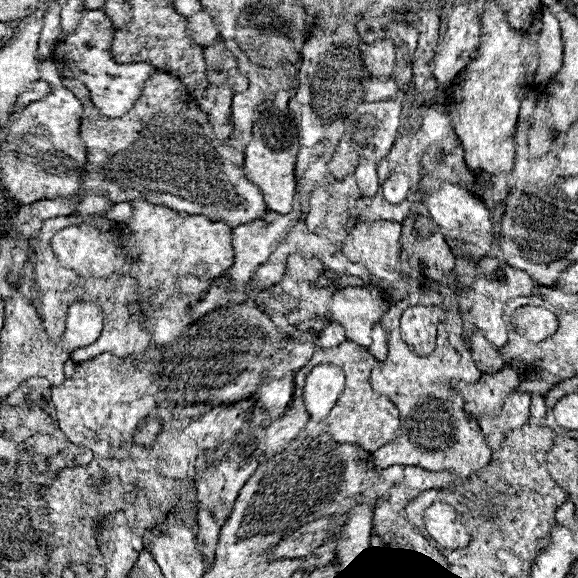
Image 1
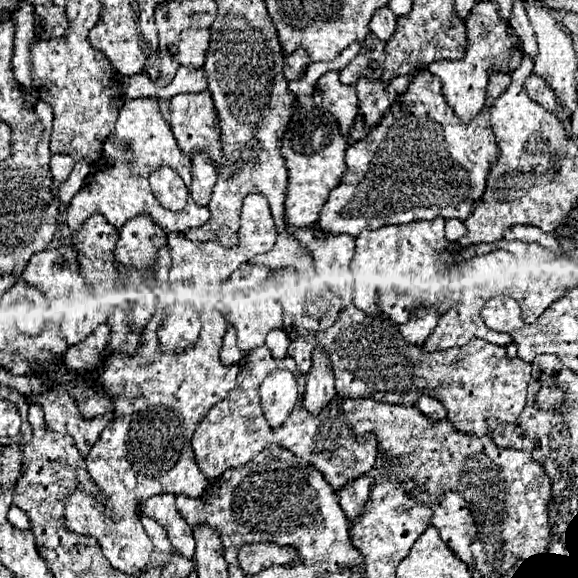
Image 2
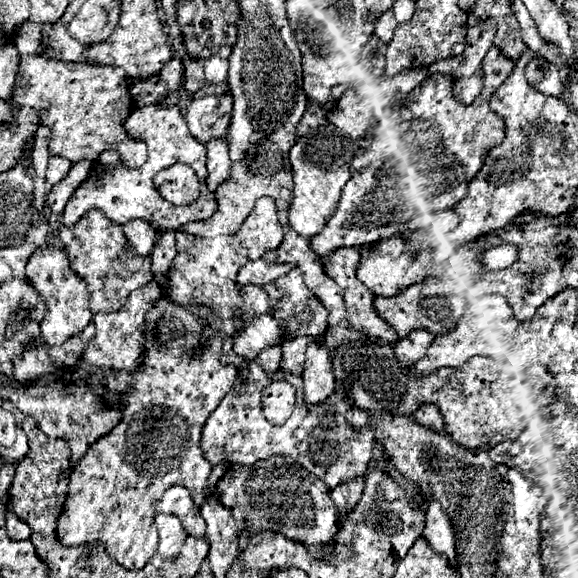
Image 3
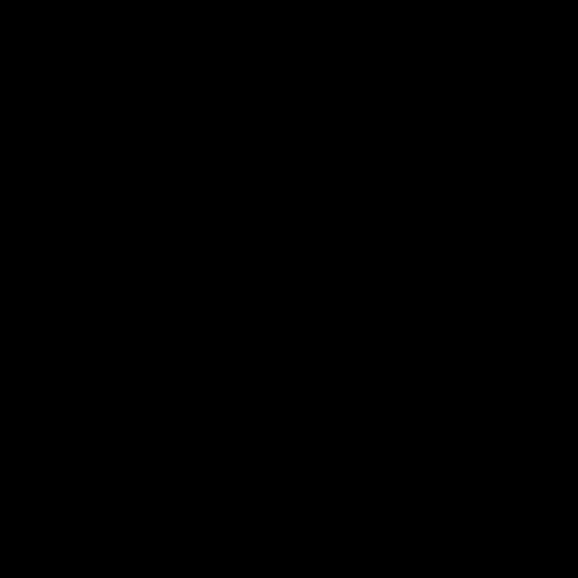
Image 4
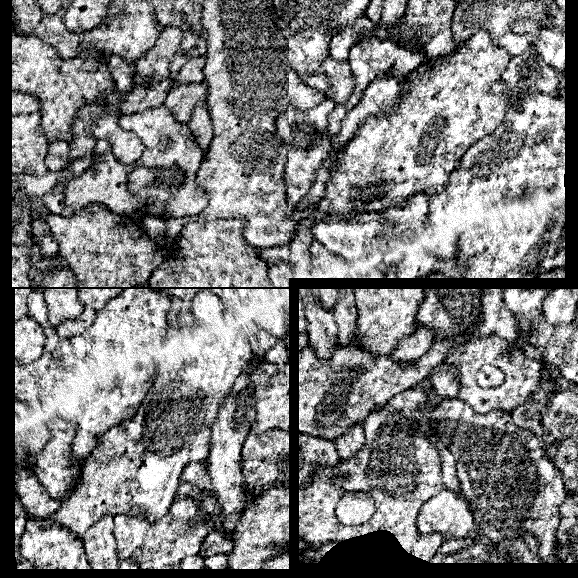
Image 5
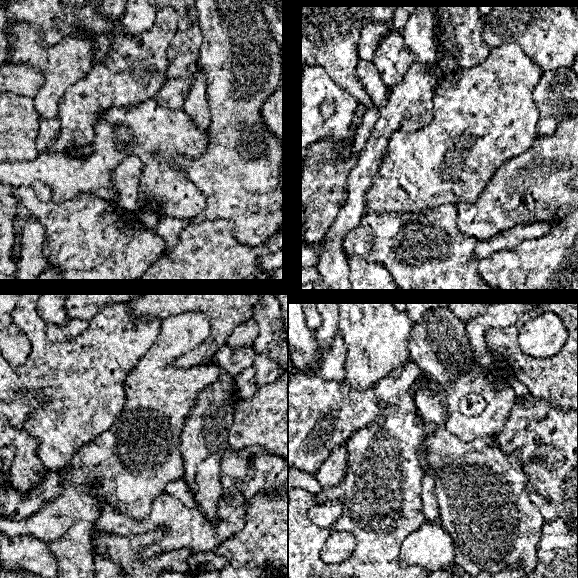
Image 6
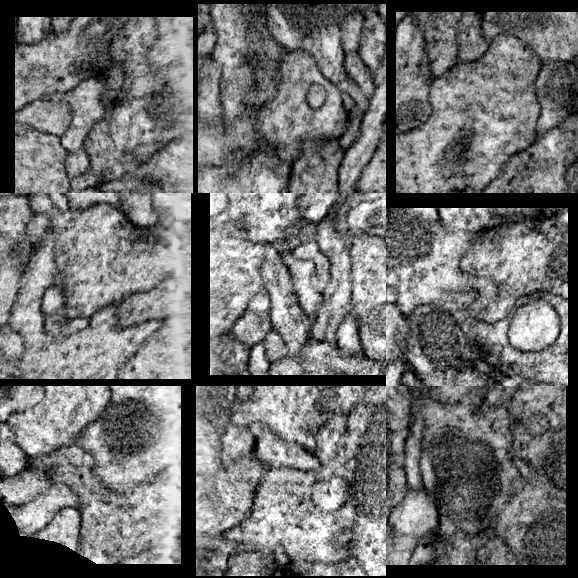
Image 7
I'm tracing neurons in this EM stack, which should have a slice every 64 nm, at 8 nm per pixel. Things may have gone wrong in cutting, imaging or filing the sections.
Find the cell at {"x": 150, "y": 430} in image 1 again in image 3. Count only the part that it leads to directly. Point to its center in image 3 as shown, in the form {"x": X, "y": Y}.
{"x": 429, "y": 416}

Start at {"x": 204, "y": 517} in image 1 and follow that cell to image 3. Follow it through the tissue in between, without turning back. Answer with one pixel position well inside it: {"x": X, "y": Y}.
{"x": 346, "y": 497}

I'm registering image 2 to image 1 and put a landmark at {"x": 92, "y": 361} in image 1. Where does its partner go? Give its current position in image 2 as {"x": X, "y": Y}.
{"x": 491, "y": 345}

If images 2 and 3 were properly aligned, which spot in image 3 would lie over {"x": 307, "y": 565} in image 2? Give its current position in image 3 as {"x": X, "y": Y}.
{"x": 306, "y": 567}

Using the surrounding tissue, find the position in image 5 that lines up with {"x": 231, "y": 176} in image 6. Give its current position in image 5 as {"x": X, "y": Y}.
{"x": 231, "y": 179}

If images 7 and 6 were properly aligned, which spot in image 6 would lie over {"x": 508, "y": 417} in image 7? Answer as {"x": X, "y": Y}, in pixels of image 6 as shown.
{"x": 524, "y": 450}

